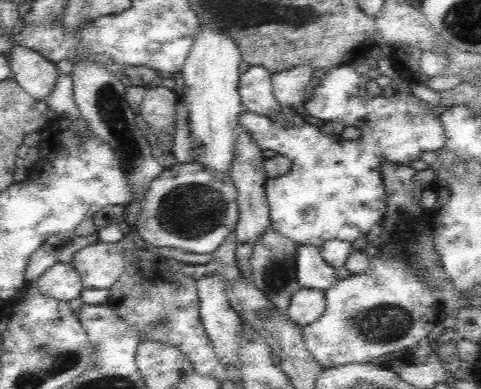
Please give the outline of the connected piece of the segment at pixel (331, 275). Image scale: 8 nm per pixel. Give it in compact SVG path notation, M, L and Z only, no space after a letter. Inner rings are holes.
M300 245L296 255L297 281L301 287L325 291L339 281L338 270L328 264L316 246Z

